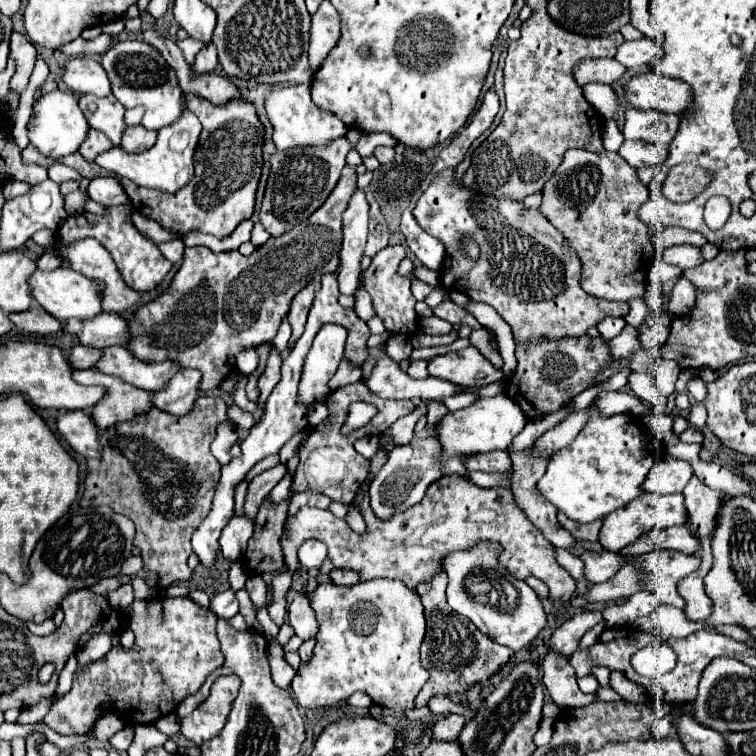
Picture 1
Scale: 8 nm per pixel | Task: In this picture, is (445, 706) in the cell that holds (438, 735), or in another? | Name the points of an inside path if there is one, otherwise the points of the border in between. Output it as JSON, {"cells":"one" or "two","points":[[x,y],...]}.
{"cells":"two","points":[[444,717],[450,714],[463,715],[466,718],[466,722]]}

